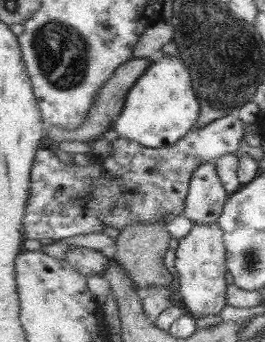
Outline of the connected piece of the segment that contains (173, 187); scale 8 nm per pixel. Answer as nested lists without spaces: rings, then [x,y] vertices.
[[[233,114],[215,120],[204,128],[194,128],[178,143],[162,148],[148,148],[135,140],[118,136],[113,140],[114,152],[104,159],[95,155],[96,163],[87,169],[61,162],[53,147],[40,147],[31,172],[31,195],[23,220],[23,232],[28,239],[42,240],[46,237],[62,240],[81,234],[103,233],[106,230],[104,226],[111,226],[121,232],[132,223],[168,222],[172,217],[184,214],[191,177],[195,170],[201,164],[212,163],[222,156],[238,152],[244,132],[244,122]]]

